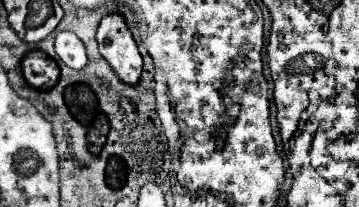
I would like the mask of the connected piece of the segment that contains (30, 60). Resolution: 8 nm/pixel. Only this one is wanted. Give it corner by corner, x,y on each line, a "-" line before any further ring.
30,52
22,60
26,82
36,90
50,90
58,82
58,66
44,52

